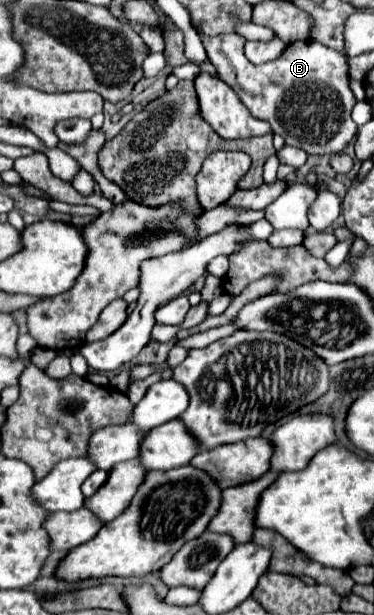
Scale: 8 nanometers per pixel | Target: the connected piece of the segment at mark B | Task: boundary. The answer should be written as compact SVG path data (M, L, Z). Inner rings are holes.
M237 33L207 37L203 45L219 79L237 93L253 117L267 121L273 133L285 139L285 145L299 147L309 155L341 153L355 137L357 125L351 119L351 109L357 101L349 89L345 57L339 51L315 41L295 41L277 59L253 65L243 55L245 39Z

